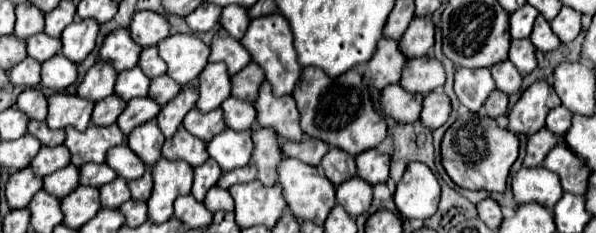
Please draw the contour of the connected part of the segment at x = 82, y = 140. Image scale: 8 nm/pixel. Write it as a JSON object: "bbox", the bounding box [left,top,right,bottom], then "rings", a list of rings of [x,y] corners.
{"bbox":[65,124,127,166],"rings":[[[117,124],[111,126],[89,126],[85,132],[79,132],[73,126],[65,128],[67,140],[65,146],[71,152],[71,164],[83,166],[87,162],[105,162],[109,148],[125,144],[127,136]]]}

